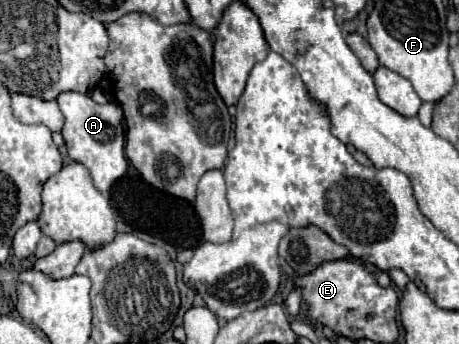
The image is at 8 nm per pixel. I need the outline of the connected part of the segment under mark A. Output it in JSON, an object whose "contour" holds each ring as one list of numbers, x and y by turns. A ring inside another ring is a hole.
{"contour":[[64,92,58,96,56,102,66,120,62,128,62,136,66,140,68,156,90,170,94,186,100,192,110,190,128,170,128,158,124,154,126,132,122,126,122,118,124,118,122,108,116,102,96,104,90,98,90,94,78,94,78,92]]}

